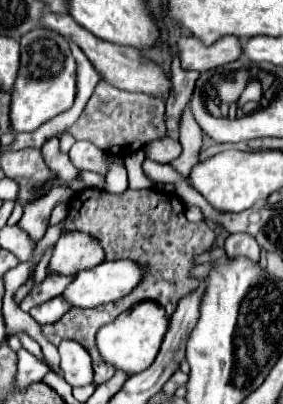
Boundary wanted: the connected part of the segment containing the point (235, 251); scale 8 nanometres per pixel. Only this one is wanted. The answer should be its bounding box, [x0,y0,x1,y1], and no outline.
[225,233,259,261]

